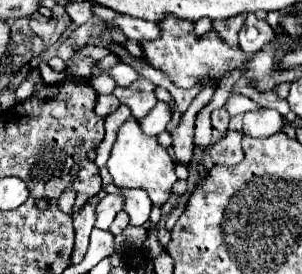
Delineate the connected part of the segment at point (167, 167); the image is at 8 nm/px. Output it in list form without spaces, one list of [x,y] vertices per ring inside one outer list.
[[[130,118],[124,122],[118,130],[118,138],[112,146],[110,158],[108,158],[108,170],[114,178],[116,186],[128,186],[128,188],[142,188],[148,192],[150,200],[160,206],[172,196],[172,186],[178,180],[174,174],[174,160],[172,156],[158,144],[156,138],[144,136],[140,130],[140,124],[136,118]]]

